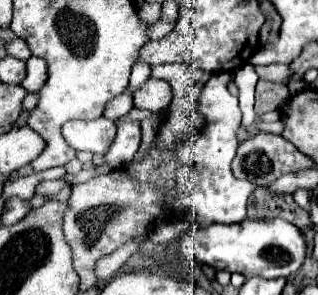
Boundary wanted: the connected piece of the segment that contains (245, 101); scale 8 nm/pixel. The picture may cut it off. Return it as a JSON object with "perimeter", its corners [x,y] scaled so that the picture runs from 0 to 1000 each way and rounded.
{"perimeter":[[[789,214],[758,220],[739,241],[739,288],[752,295],[752,369],[764,383],[764,431],[789,437],[796,410],[802,410],[802,376],[796,376],[796,308],[802,308],[802,281],[808,281],[808,247],[802,227]]]}

